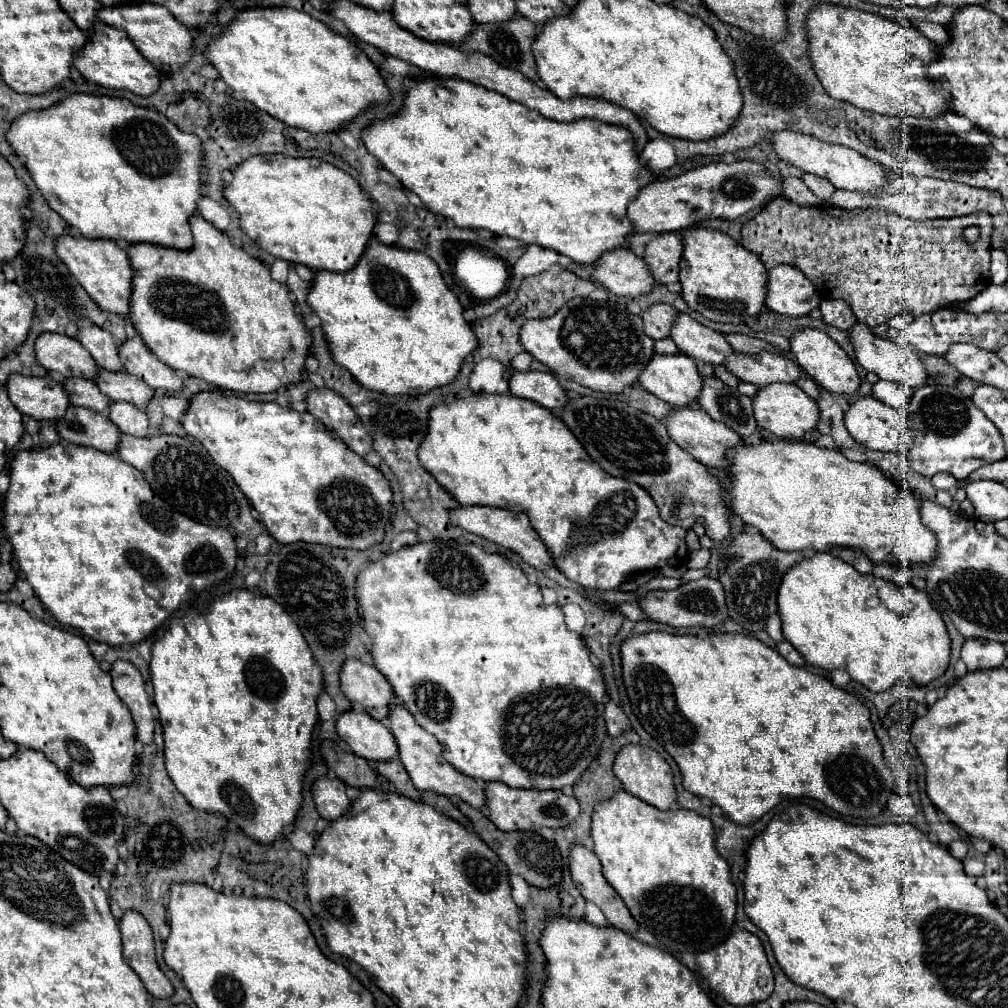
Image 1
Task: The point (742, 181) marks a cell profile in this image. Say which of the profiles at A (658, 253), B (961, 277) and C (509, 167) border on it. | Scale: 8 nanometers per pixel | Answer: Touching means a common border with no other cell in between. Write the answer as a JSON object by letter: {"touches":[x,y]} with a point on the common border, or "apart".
{"A":{"touches":[669,232]},"B":{"touches":[772,199]},"C":{"touches":[633,200]}}

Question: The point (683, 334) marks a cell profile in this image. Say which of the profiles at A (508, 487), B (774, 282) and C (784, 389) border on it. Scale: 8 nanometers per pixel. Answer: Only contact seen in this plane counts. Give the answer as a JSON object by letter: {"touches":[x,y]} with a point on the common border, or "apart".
{"A":"apart","B":"apart","C":"apart"}

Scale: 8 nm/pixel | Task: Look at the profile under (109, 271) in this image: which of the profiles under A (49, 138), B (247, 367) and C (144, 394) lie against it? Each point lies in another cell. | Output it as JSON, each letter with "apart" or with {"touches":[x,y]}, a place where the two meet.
{"A":{"touches":[96,238]},"B":{"touches":[132,281]},"C":"apart"}

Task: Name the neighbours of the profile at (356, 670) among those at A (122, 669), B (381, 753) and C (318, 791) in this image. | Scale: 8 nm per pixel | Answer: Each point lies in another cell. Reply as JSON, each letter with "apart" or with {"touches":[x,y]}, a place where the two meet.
{"A":"apart","B":{"touches":[369,715]},"C":"apart"}

